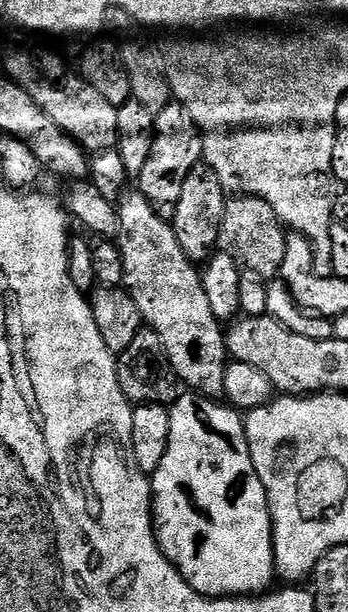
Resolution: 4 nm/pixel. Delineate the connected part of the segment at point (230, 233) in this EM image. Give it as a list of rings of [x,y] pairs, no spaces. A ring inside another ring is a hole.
[[[235,195],[226,201],[218,248],[229,254],[243,273],[269,282],[281,273],[284,266],[287,235],[287,229],[268,202],[255,196]]]

